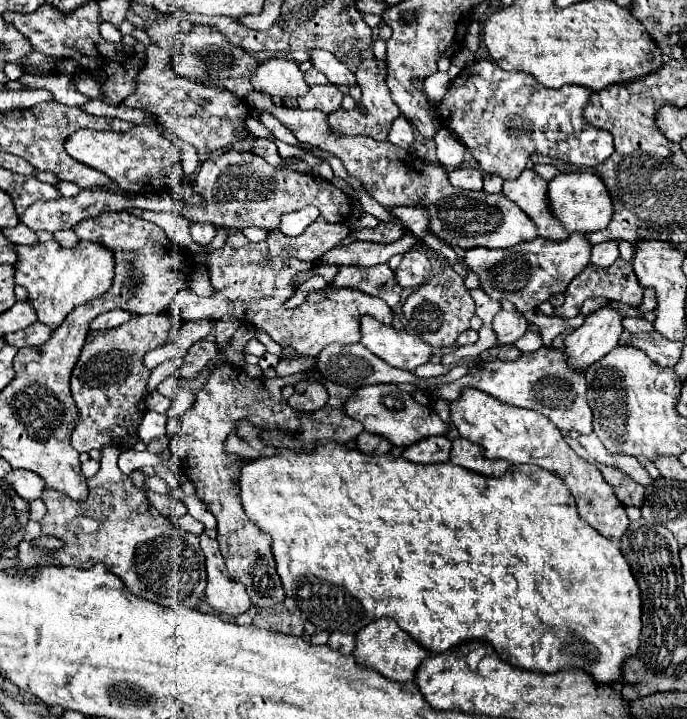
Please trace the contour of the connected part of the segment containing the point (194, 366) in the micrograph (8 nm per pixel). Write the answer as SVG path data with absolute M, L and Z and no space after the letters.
M209 340L195 342L189 348L187 356L183 358L183 364L179 366L179 368L183 368L181 380L189 382L191 378L195 378L207 366L207 362L211 362L215 356L217 356L217 344L215 342L209 342Z

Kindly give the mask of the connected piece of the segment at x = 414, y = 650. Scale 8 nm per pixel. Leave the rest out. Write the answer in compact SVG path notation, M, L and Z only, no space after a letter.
M379 618L379 620L367 624L357 634L357 646L353 652L353 656L359 664L363 664L371 670L377 670L379 674L383 674L385 678L395 680L395 682L413 682L417 668L429 654L431 654L429 650L423 650L423 646L419 642L415 642L407 632L403 632L391 618Z

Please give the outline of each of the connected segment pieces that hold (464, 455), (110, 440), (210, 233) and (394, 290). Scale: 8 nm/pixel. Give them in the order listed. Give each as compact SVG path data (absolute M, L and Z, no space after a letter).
M457 436L453 440L453 448L451 448L451 458L453 464L463 466L471 472L483 474L483 476L501 476L507 472L507 468L511 464L507 464L505 460L491 460L483 454L481 448L477 448L477 444L467 442L465 438Z
M167 314L137 316L123 326L95 332L95 336L85 342L71 376L71 394L79 408L79 420L71 436L71 444L77 452L89 452L93 448L101 450L105 446L119 446L129 440L137 440L135 434L141 420L137 404L145 394L151 374L143 366L143 356L167 342L169 328L173 324L173 316Z
M191 224L191 238L201 246L207 246L215 238L215 232L217 230L211 224Z
M387 264L371 266L371 268L355 268L355 266L341 266L339 274L331 282L337 288L357 288L371 296L383 298L391 308L401 302L403 288L395 284L393 270Z

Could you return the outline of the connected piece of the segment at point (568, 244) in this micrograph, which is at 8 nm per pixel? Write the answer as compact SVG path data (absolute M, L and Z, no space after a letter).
M573 232L561 242L535 238L507 250L491 250L481 246L469 248L465 250L465 262L481 278L483 292L487 292L493 300L505 298L513 302L517 310L527 312L549 300L553 294L565 292L569 282L589 264L591 248L593 246L583 232Z

